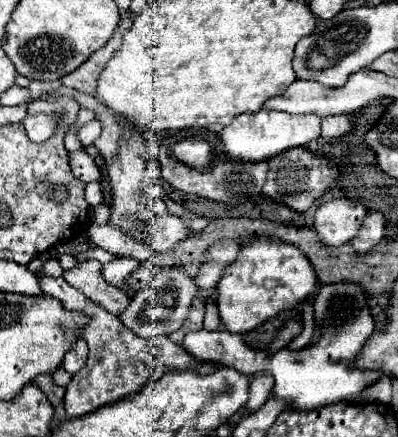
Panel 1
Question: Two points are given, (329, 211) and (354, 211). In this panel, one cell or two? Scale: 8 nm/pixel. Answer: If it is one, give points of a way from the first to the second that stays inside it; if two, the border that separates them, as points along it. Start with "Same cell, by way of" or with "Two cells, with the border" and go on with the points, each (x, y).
Same cell, by way of (341, 213)

